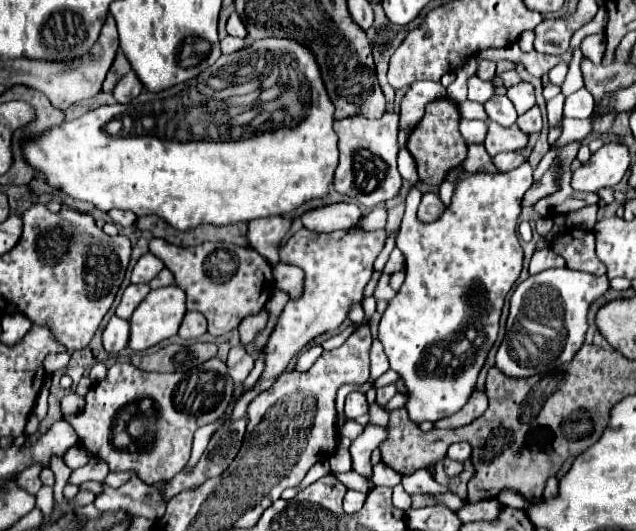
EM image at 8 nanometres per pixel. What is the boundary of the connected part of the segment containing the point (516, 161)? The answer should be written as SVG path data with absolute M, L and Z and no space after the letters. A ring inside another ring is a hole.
M515 151L515 153L499 153L493 157L493 163L497 165L499 171L511 171L511 169L517 169L519 165L523 165L527 159Z

